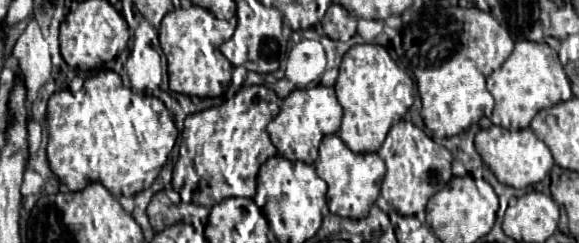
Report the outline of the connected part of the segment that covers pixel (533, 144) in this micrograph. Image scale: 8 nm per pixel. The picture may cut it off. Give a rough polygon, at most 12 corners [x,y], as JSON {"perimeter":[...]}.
{"perimeter":[[491,126],[477,152],[513,188],[541,182],[553,168],[531,128]]}

